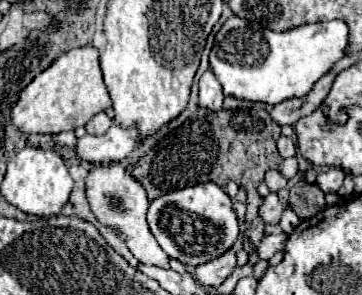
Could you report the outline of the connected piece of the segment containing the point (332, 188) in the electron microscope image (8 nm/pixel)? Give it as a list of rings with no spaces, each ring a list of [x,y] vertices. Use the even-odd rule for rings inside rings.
[[[330,168],[330,170],[326,170],[326,172],[318,172],[318,176],[316,176],[316,186],[318,186],[324,194],[338,192],[338,188],[342,186],[344,176],[346,176],[346,172],[344,172],[344,170],[338,170],[338,168]]]

